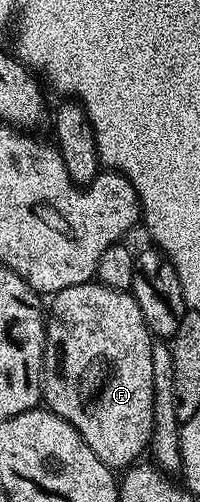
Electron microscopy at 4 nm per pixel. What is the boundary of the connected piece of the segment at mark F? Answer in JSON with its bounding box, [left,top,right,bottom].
[41,281,155,469]

